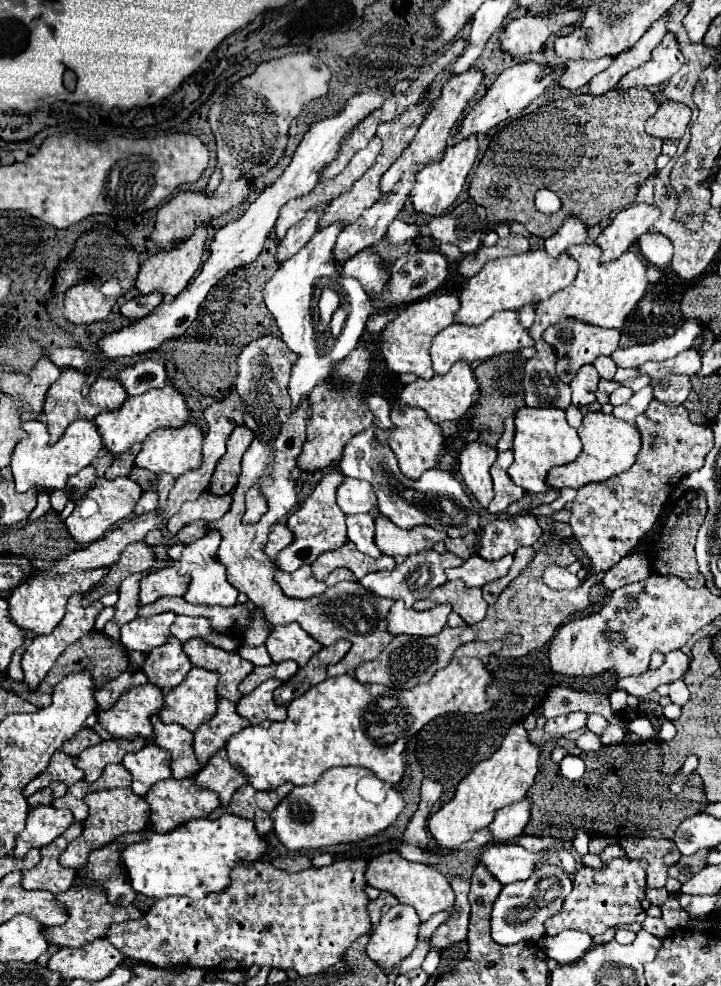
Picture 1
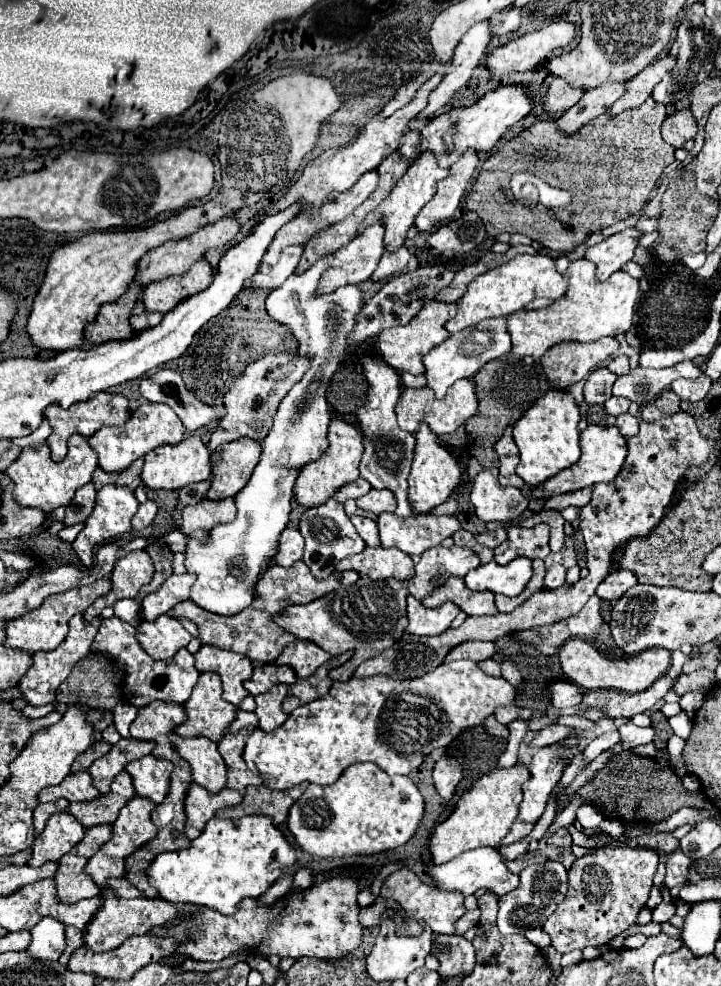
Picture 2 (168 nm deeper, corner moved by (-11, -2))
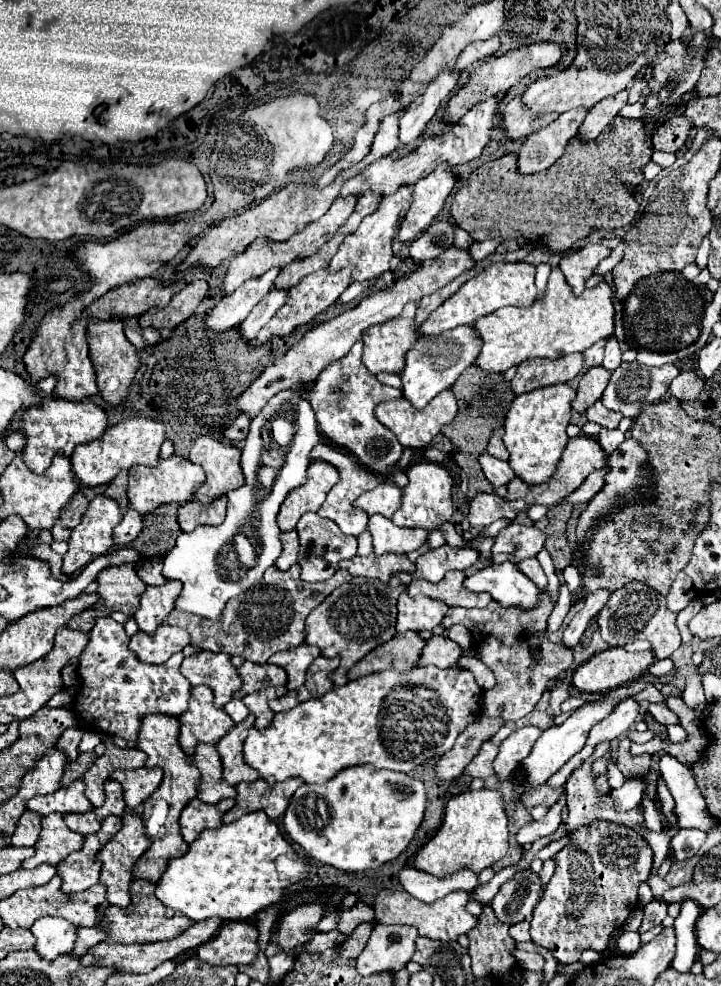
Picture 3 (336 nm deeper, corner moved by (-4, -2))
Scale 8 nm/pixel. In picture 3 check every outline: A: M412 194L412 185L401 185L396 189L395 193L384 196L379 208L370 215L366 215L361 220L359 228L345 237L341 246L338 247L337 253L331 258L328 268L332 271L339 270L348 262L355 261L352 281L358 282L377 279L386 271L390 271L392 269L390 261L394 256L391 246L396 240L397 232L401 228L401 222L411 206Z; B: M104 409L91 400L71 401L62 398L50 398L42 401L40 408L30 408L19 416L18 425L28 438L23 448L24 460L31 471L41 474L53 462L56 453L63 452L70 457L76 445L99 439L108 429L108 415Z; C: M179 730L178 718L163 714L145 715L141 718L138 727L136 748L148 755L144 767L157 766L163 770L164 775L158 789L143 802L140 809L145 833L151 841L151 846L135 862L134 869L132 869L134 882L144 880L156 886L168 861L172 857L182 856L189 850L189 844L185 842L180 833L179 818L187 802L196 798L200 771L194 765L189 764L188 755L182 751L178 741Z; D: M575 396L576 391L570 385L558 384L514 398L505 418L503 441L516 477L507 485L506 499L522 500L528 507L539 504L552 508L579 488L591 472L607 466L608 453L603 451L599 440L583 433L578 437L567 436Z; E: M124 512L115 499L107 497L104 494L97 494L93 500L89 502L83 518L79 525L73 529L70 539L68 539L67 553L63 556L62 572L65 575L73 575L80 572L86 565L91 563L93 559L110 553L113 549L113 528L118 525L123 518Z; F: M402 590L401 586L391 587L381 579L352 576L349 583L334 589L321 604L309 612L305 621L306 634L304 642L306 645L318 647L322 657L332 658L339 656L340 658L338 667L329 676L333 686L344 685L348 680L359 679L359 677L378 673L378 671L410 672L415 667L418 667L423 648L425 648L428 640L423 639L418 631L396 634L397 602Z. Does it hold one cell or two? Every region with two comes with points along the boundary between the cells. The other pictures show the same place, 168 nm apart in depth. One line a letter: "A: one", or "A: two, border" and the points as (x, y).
A: one
B: one
C: one
D: two, border (570, 438), (566, 442), (557, 467), (549, 480), (538, 484), (531, 484), (516, 476)
E: one
F: two, border (395, 633), (389, 640), (371, 649), (363, 656), (346, 673), (348, 679)

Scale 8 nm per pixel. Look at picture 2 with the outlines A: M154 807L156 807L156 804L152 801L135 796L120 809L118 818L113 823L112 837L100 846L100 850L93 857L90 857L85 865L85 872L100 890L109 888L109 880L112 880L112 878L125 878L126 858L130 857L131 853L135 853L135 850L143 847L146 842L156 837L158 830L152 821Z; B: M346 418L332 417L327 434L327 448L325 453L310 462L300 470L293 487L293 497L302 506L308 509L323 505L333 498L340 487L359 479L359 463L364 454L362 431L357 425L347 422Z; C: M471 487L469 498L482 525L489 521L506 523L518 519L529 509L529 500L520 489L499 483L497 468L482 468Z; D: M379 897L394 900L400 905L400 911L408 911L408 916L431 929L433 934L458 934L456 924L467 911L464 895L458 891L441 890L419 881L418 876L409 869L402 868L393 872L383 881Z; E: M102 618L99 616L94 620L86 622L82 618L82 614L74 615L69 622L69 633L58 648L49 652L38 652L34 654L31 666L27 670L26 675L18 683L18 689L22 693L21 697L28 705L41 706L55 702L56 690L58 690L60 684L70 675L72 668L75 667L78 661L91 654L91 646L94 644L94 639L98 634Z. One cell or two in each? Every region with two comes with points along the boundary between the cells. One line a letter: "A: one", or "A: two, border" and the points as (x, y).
A: one
B: one
C: one
D: one
E: one

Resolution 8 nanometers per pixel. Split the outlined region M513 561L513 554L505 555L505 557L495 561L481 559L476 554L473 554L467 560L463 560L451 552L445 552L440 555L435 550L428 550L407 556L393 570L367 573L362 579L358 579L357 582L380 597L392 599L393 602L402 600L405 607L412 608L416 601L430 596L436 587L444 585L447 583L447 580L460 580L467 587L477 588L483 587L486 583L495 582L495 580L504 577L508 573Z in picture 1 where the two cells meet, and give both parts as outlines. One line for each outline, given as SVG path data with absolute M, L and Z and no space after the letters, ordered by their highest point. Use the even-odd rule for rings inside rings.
M428 550L407 556L393 570L367 573L362 579L358 579L357 582L380 597L392 599L393 602L402 600L405 607L412 608L416 601L430 596L436 587L447 583L446 569L457 567L462 563L464 563L464 560L451 552L445 552L440 555L435 550Z
M473 554L457 567L446 569L448 581L460 580L467 587L481 588L486 583L504 577L514 561L513 554L505 555L500 560L487 561Z

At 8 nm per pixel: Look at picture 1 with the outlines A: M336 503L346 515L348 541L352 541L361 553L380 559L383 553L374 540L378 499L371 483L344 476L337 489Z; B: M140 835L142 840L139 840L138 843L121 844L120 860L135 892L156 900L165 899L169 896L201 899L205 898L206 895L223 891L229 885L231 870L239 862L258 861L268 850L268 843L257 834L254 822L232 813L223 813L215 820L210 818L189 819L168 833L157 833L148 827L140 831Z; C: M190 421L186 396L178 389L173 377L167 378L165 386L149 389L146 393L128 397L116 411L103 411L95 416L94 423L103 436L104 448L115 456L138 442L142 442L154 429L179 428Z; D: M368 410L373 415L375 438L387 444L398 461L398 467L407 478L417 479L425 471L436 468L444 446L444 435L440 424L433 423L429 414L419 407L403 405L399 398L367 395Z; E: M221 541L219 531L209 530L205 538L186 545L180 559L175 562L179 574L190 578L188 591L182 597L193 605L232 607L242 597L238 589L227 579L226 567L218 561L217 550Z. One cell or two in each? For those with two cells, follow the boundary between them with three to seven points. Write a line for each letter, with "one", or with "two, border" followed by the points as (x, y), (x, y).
A: two, border (374, 513), (355, 513), (346, 516)
B: one
C: one
D: two, border (390, 399), (389, 418), (391, 425), (385, 429), (380, 426), (373, 426)
E: one

